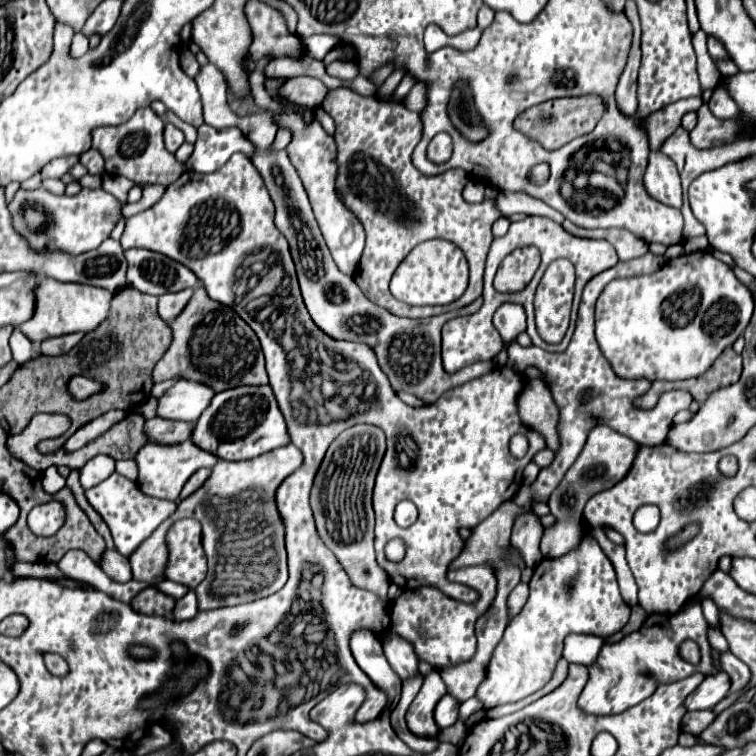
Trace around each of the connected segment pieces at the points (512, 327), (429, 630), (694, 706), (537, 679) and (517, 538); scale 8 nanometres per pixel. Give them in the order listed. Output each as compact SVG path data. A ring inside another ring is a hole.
M505 303L497 309L493 323L503 337L503 343L513 343L517 341L517 335L525 331L525 311L521 305Z
M489 565L449 569L447 579L475 589L479 593L479 599L471 605L453 603L449 597L445 597L443 593L439 593L433 587L421 587L421 589L415 589L413 593L405 593L399 599L395 599L393 613L391 613L391 629L397 635L401 635L403 639L411 641L417 657L421 661L431 663L435 669L463 663L475 655L475 649L477 649L475 621L491 605L491 601L495 599L495 591L497 591L495 571Z
M725 671L709 675L685 701L687 711L712 709L729 693L729 677Z
M583 539L577 549L567 553L567 557L543 559L535 567L529 589L529 601L507 625L503 639L491 657L487 679L477 691L485 709L519 701L543 689L563 655L563 641L567 635L589 633L607 637L629 621L629 605L619 593L615 569L595 539Z
M533 511L527 515L521 515L515 521L513 535L511 535L511 547L517 549L517 553L523 557L525 567L529 569L533 569L543 559L539 553L541 535L543 535L543 525L539 523Z

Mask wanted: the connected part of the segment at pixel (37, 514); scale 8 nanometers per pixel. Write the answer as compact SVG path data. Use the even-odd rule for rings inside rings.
M59 501L39 505L31 511L31 531L41 537L55 535L55 529L61 529L63 521L65 521L65 511Z

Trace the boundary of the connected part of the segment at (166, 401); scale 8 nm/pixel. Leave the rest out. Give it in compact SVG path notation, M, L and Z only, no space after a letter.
M177 381L165 395L159 397L157 417L169 421L189 421L195 423L203 409L213 399L213 391L195 381Z

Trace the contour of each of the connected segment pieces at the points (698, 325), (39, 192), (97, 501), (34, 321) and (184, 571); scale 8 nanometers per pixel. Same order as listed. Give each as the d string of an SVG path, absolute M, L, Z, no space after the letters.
M697 251L667 261L651 275L613 279L595 305L595 337L615 375L625 379L689 379L705 373L727 345L743 335L753 315L751 291L735 277L733 269L709 251Z
M43 187L33 191L19 189L7 205L17 233L31 245L31 249L41 253L47 247L69 255L97 249L121 219L121 207L123 205L103 189L81 189L71 197L65 193L53 195Z
M113 473L99 485L86 490L85 495L92 507L107 523L115 545L119 545L121 555L131 555L137 549L137 545L141 545L141 541L145 541L145 537L151 535L157 529L157 525L165 521L169 515L173 515L177 509L177 503L173 501L147 497L137 489L133 481L125 479L119 473Z
M41 277L39 285L35 287L35 317L25 321L19 331L27 335L31 343L41 343L49 337L59 337L67 333L89 333L99 327L99 323L109 313L109 303L113 295L101 287L81 285L81 283L63 283L51 277Z
M181 519L171 525L167 531L167 569L165 569L165 579L171 579L175 583L187 585L189 589L195 589L203 579L205 579L208 565L203 545L201 545L201 525L197 519Z

